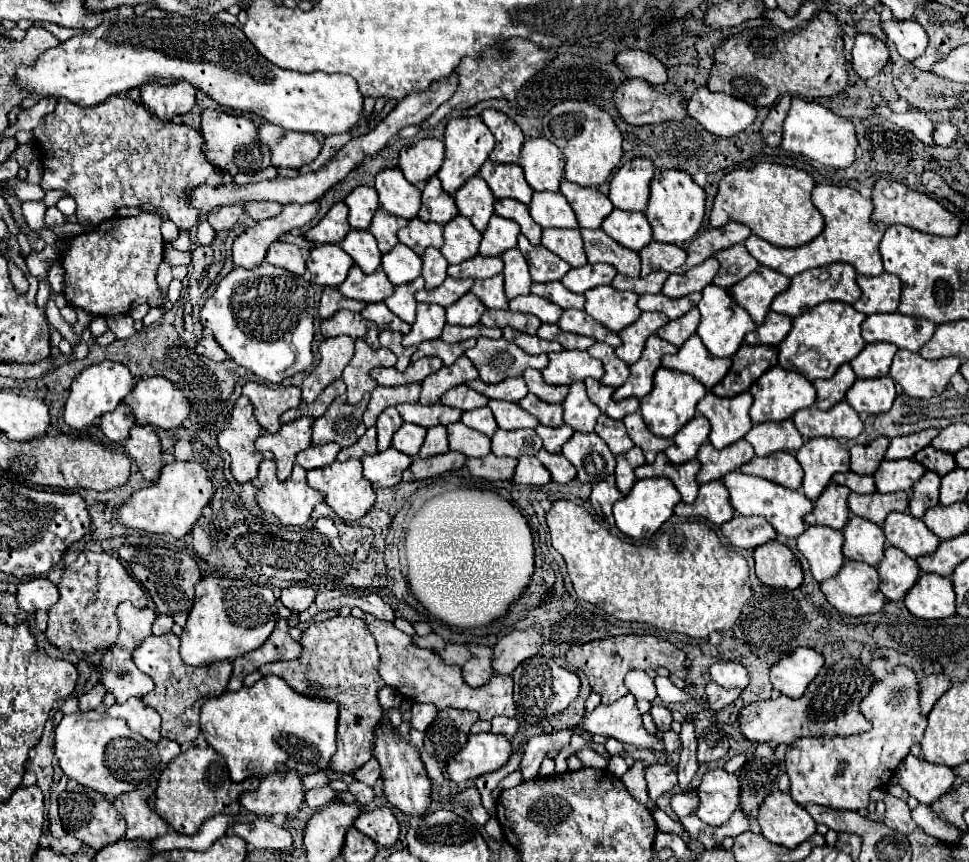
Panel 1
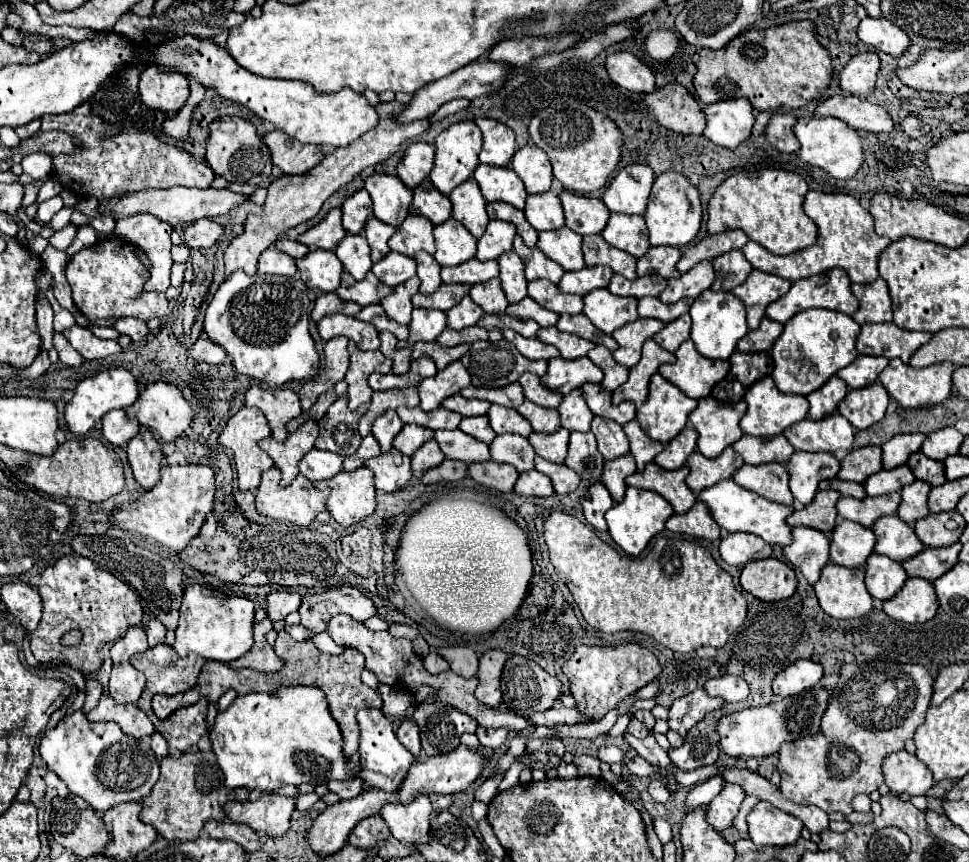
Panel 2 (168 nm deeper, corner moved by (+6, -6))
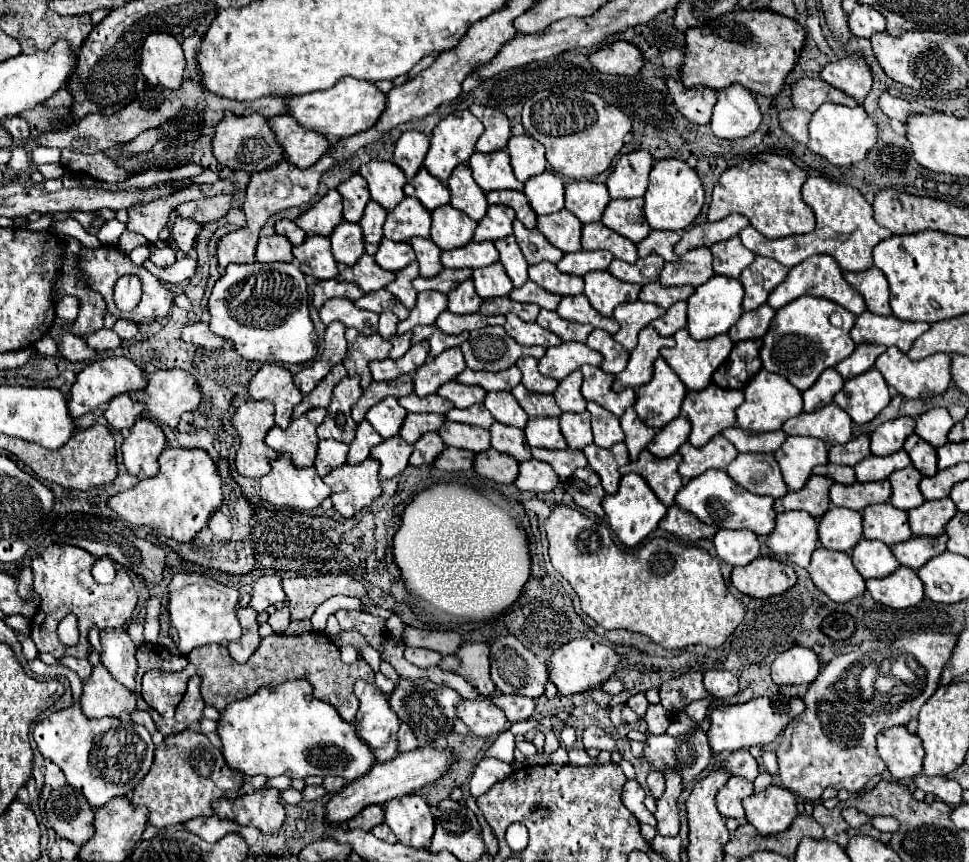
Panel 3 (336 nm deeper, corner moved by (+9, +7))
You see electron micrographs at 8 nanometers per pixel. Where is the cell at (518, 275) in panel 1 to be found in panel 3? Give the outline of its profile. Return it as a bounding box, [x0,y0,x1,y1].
[495,236,529,288]

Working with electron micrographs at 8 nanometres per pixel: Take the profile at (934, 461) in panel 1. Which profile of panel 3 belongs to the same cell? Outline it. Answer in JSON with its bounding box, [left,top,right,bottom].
[903,434,937,476]

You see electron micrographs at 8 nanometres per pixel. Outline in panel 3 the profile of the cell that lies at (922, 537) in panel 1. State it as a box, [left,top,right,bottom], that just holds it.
[863,504,911,546]

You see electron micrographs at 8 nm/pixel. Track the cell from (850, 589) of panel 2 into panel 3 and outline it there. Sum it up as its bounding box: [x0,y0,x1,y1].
[807,548,865,602]

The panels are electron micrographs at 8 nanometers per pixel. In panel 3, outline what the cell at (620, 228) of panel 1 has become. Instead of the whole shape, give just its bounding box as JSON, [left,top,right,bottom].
[601,198,651,244]

